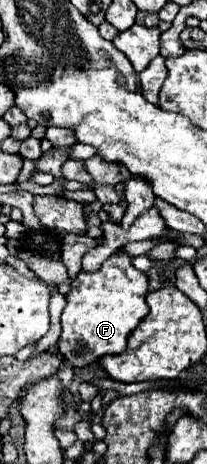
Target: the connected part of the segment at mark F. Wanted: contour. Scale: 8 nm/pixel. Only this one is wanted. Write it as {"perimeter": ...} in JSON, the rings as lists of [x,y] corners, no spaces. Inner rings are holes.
{"perimeter":[[[122,248],[112,254],[96,272],[78,272],[66,294],[66,308],[62,312],[62,334],[58,350],[72,366],[88,366],[104,354],[120,354],[126,350],[128,334],[148,314],[146,294],[148,276],[132,266],[132,256]]]}

